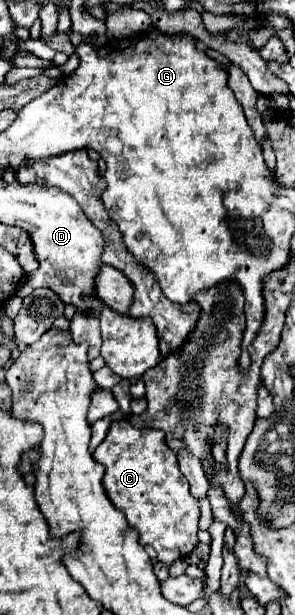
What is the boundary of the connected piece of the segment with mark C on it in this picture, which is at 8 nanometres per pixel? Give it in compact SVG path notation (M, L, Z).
M127 418L115 420L93 458L105 466L103 488L109 500L123 510L129 526L139 532L139 542L155 548L159 562L171 566L199 544L199 504L191 496L189 482L179 472L177 456L165 444L161 430L135 428Z

